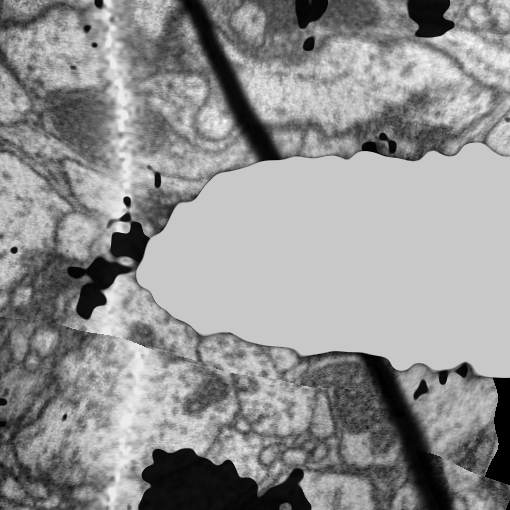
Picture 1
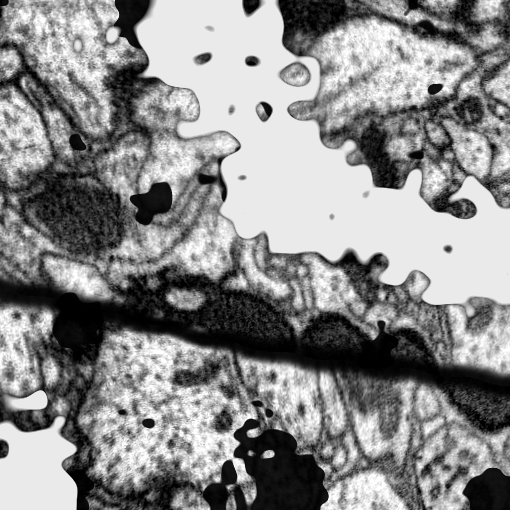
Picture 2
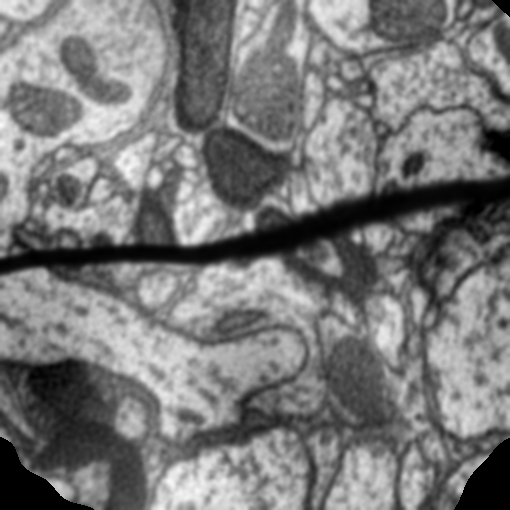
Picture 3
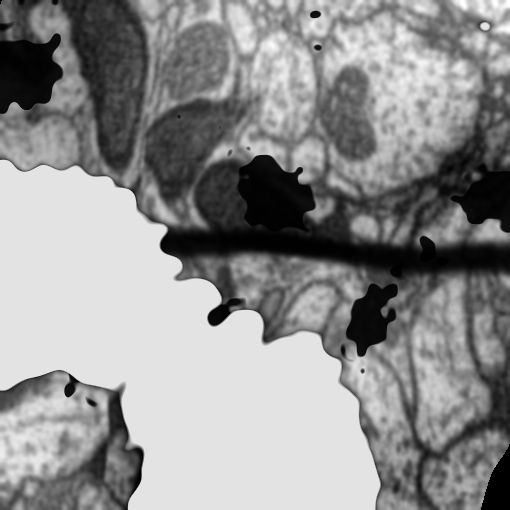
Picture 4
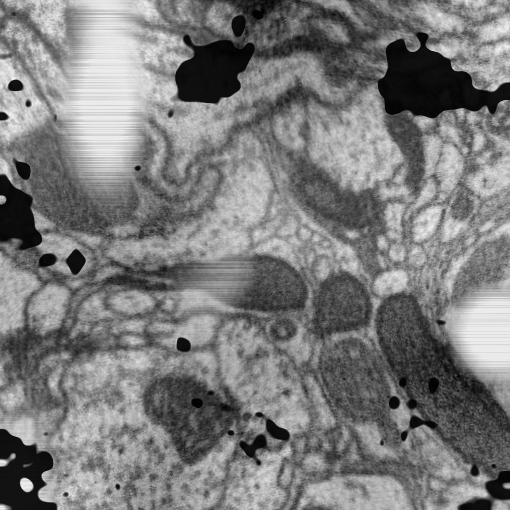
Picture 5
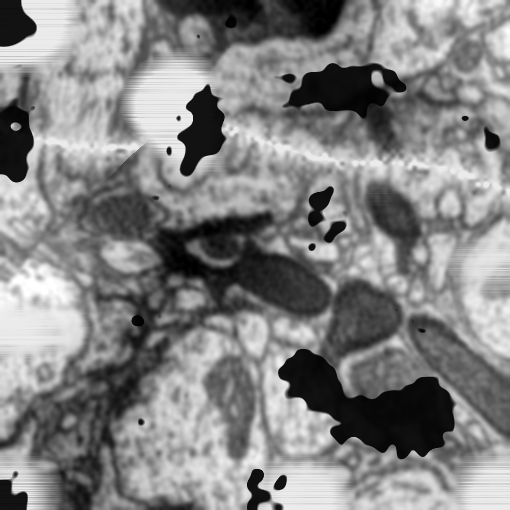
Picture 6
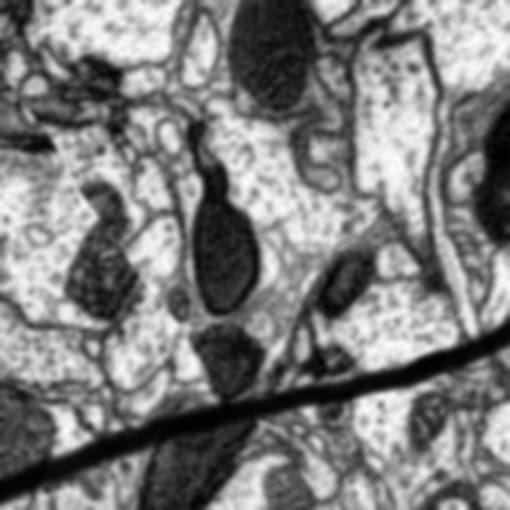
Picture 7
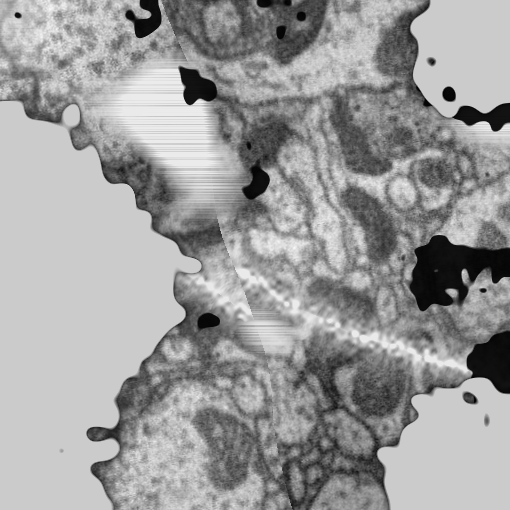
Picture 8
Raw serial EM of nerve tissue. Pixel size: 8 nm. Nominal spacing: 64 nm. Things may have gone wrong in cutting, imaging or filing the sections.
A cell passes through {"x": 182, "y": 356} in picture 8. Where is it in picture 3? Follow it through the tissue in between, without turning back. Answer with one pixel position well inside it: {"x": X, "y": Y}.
{"x": 377, "y": 233}

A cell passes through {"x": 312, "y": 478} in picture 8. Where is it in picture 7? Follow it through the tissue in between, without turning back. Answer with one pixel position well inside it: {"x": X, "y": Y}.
{"x": 94, "y": 417}

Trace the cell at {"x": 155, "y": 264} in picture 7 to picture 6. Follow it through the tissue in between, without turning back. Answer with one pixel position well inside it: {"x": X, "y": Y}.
{"x": 298, "y": 408}

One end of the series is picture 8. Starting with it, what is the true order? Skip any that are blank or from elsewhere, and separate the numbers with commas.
8, 4, 6, 3, 2, 1, 5, 7

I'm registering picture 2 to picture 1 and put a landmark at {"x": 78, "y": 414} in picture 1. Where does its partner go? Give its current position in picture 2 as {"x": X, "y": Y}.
{"x": 117, "y": 440}

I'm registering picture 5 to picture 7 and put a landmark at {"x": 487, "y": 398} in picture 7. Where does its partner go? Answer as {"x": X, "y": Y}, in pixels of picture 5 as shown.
{"x": 509, "y": 77}

